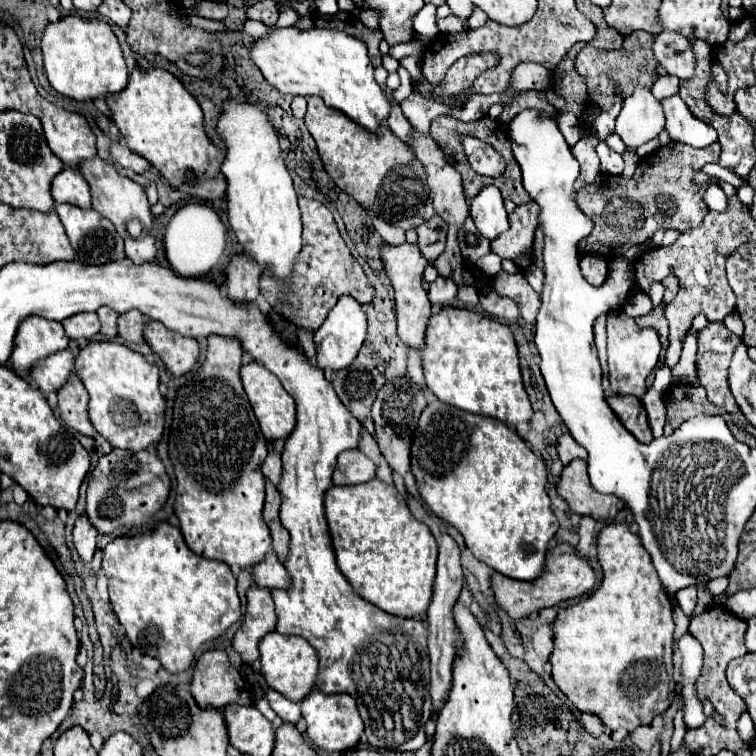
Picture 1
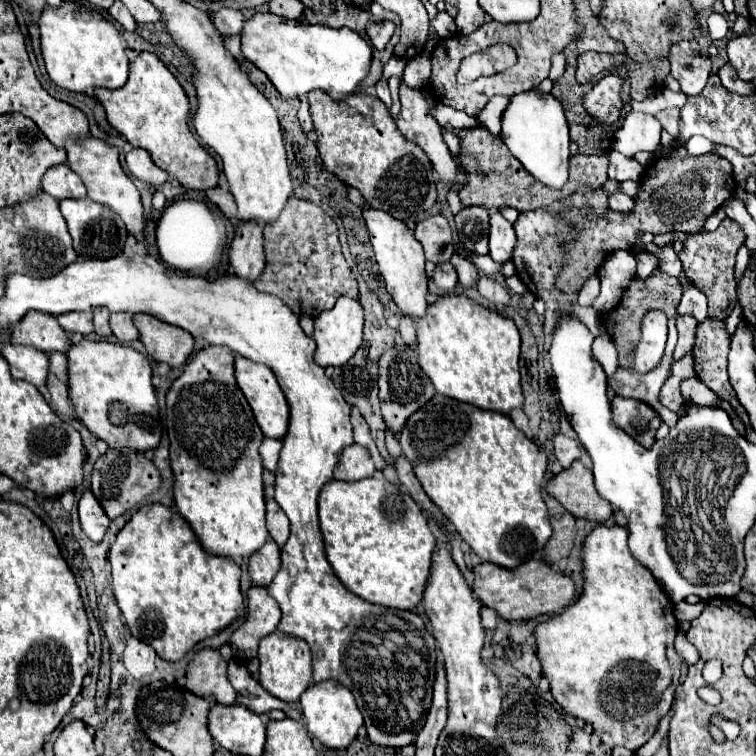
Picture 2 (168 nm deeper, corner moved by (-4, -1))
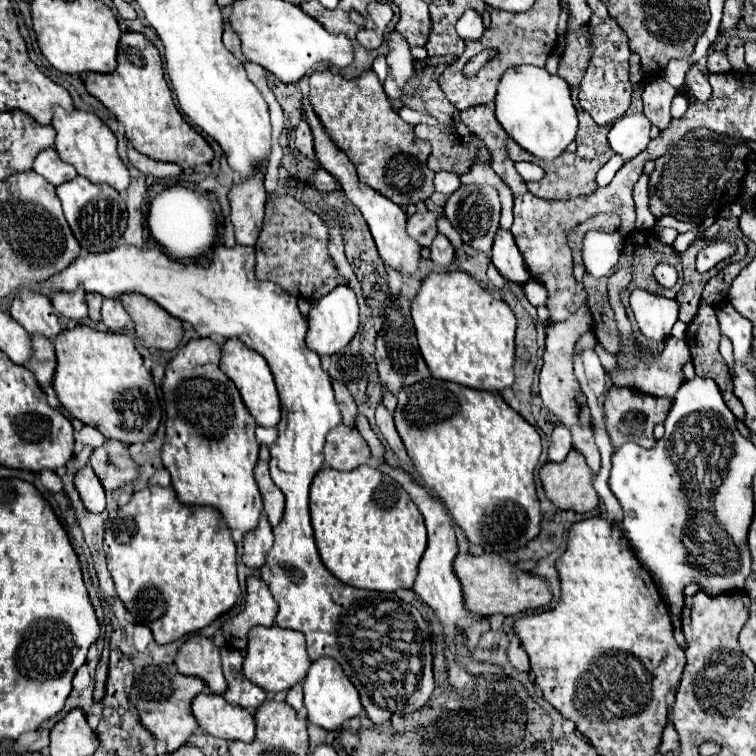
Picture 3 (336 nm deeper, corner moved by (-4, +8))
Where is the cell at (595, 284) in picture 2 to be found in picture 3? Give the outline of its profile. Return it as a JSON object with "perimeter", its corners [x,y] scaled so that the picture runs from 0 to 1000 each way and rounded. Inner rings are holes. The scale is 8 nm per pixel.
{"perimeter":[[[772,399],[751,423],[735,426],[733,431],[725,431],[722,437],[722,463],[720,463],[720,481],[714,489],[714,526],[720,537],[738,550],[738,556],[757,571],[757,590],[767,601],[772,601],[778,616],[783,624],[791,624],[794,619],[794,598],[786,587],[786,571],[780,563],[780,542],[775,534],[775,524],[767,516],[767,508],[757,489],[757,463],[759,452],[772,442],[783,437],[783,415],[778,410],[778,399]]]}

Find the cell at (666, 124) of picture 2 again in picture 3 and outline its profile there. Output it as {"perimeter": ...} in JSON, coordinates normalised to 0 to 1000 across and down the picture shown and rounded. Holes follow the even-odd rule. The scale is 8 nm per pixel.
{"perimeter":[[[873,101],[854,108],[854,116],[849,122],[852,132],[852,151],[860,156],[860,161],[878,172],[889,161],[886,151],[886,135],[894,124],[894,116],[889,116],[884,108],[878,108]]]}

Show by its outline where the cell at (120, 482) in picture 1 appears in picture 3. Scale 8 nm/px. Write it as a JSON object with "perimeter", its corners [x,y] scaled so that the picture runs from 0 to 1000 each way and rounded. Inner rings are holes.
{"perimeter":[[[140,582],[132,593],[127,593],[119,603],[119,616],[140,653],[172,640],[185,627],[185,616],[169,601],[169,590],[156,582]]]}

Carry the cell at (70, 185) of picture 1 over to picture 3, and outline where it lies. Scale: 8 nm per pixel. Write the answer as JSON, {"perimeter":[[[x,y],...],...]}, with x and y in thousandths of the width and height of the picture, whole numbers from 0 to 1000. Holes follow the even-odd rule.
{"perimeter":[[[61,196],[48,206],[45,228],[58,233],[69,246],[79,246],[79,243],[85,243],[85,241],[103,233],[101,225],[93,217],[79,212],[79,206],[74,204],[71,196]]]}

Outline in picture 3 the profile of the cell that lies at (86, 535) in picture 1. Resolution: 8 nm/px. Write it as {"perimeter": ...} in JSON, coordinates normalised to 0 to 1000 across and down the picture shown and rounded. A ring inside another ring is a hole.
{"perimeter":[[[111,616],[101,632],[98,632],[101,648],[111,664],[111,669],[116,672],[116,677],[122,680],[132,680],[140,672],[140,659],[138,659],[138,646],[132,640],[132,635],[127,632],[124,622],[119,616]]]}

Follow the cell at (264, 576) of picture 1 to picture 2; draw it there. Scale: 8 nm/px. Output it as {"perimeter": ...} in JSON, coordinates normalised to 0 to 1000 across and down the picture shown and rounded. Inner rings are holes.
{"perimeter":[[[354,713],[354,718],[347,726],[331,734],[328,755],[339,774],[352,776],[362,766],[368,753],[370,753],[370,726],[360,713]]]}

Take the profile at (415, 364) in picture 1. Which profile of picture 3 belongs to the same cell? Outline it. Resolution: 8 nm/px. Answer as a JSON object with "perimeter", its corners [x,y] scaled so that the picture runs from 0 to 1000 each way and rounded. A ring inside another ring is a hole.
{"perimeter":[[[511,354],[511,360],[513,360],[519,392],[529,392],[529,386],[532,386],[532,362],[524,360],[524,357],[519,357],[519,354]]]}

